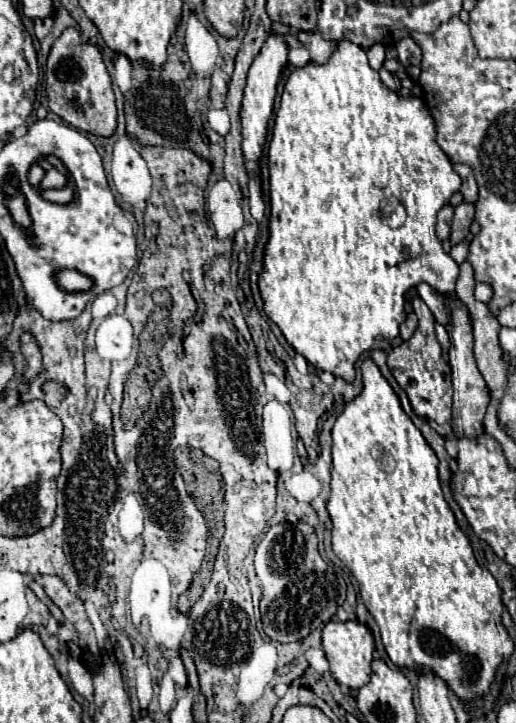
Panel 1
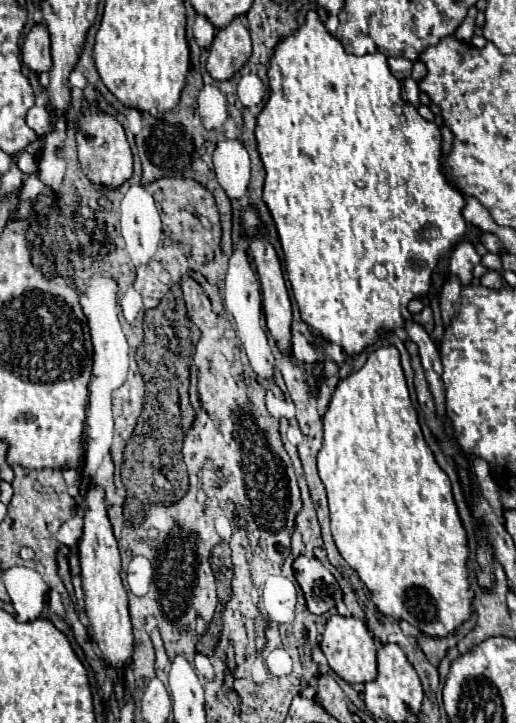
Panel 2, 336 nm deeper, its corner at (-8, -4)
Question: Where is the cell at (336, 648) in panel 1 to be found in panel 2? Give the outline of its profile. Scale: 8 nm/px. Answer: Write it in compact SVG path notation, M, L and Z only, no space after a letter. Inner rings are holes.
M331 616L325 624L325 632L321 638L321 650L327 656L327 662L331 666L331 670L341 676L345 682L349 684L365 684L377 678L377 662L375 662L375 642L367 632L365 622L361 622L359 618L345 618L345 616Z

